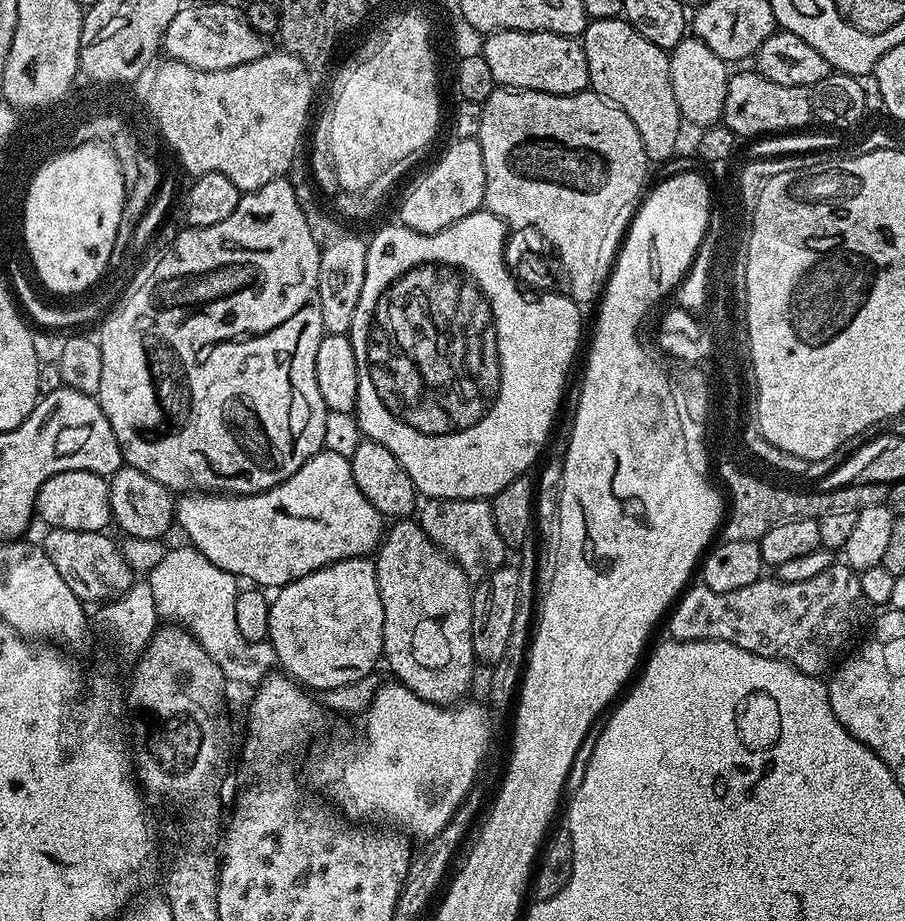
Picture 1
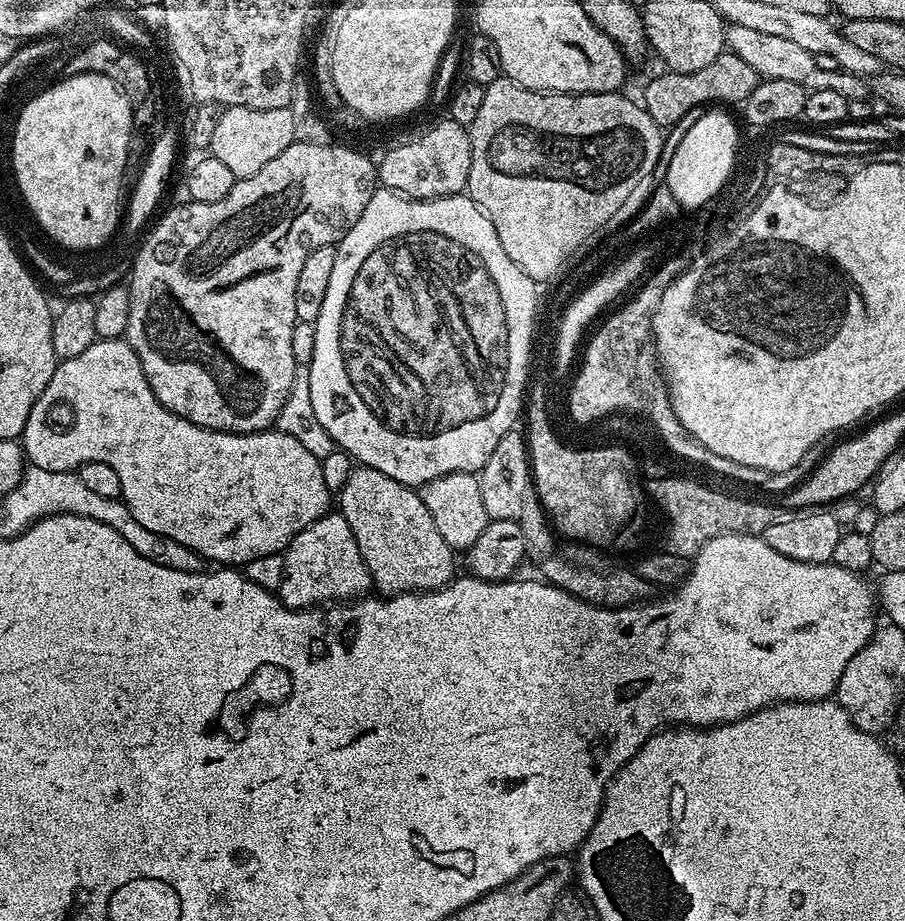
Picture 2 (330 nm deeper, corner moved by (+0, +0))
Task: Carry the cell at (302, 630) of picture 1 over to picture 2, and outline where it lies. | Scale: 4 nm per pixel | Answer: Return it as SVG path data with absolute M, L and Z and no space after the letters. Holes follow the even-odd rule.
M329 510L322 518L310 522L306 530L290 541L282 555L284 577L278 595L288 608L314 608L333 602L348 602L363 597L373 587L354 533L339 511Z

